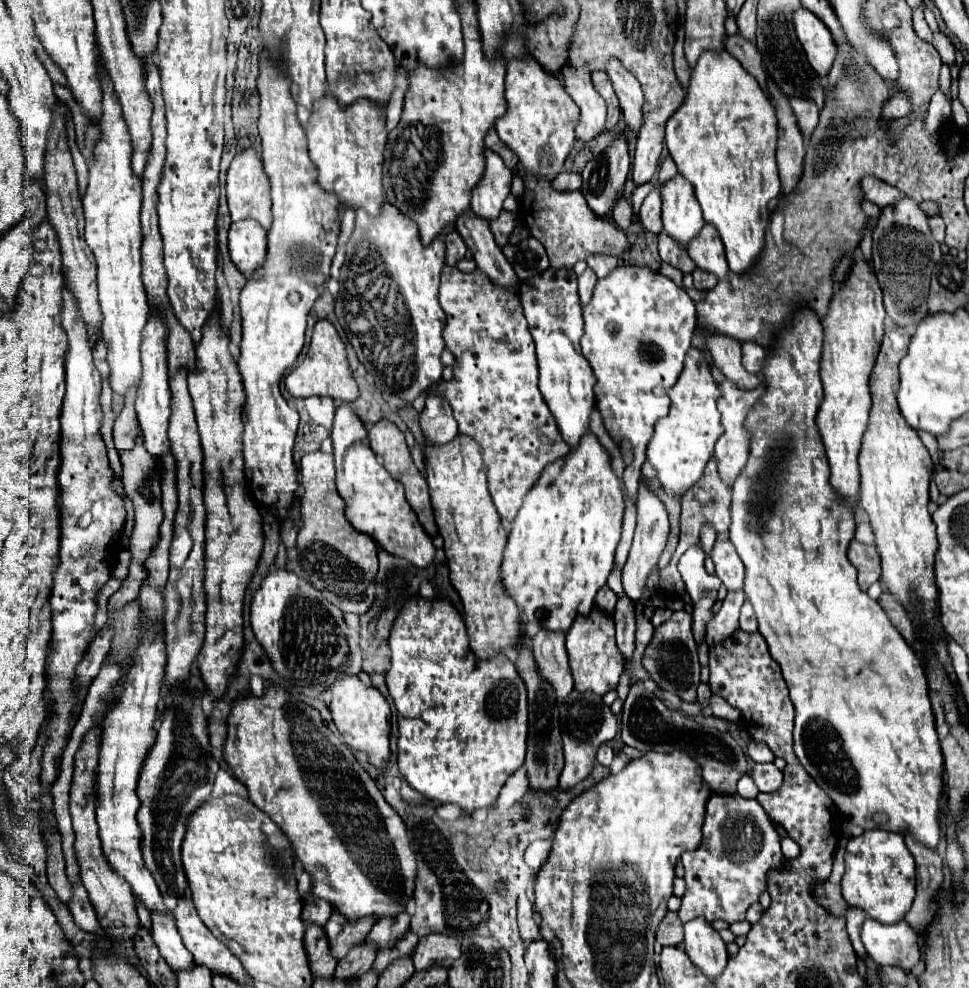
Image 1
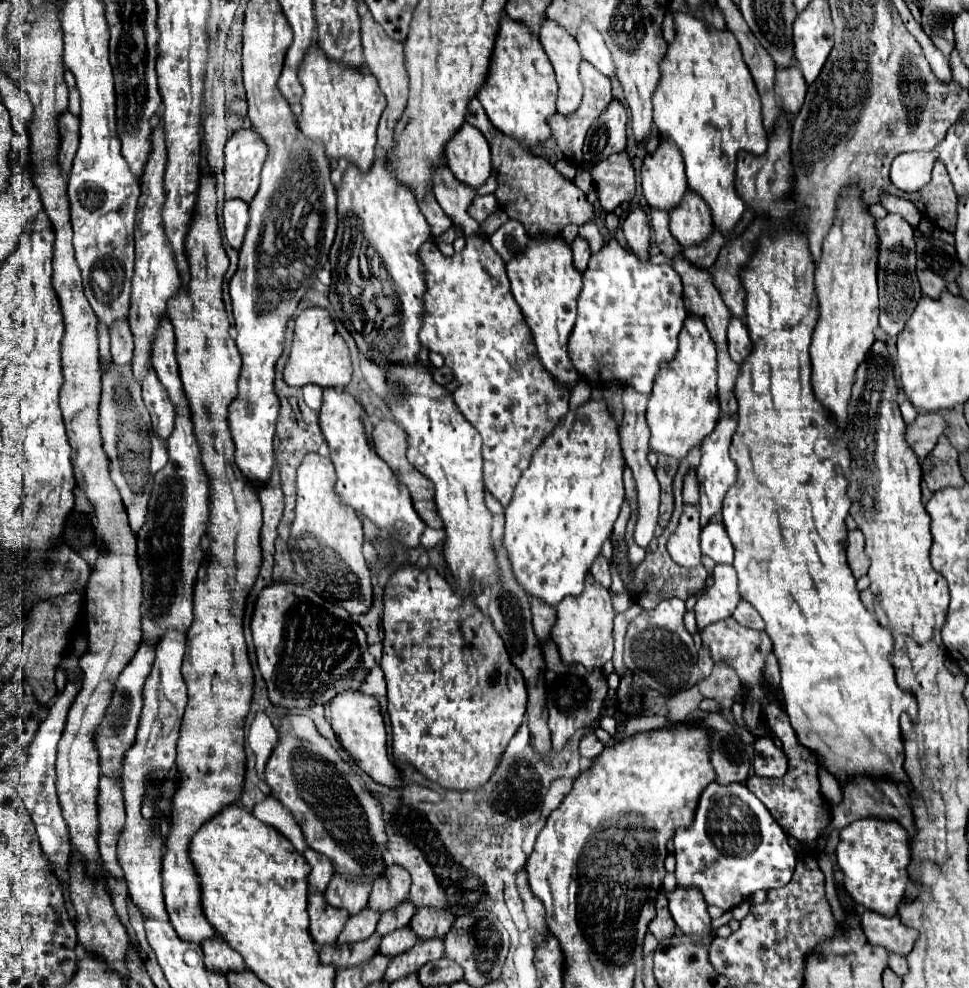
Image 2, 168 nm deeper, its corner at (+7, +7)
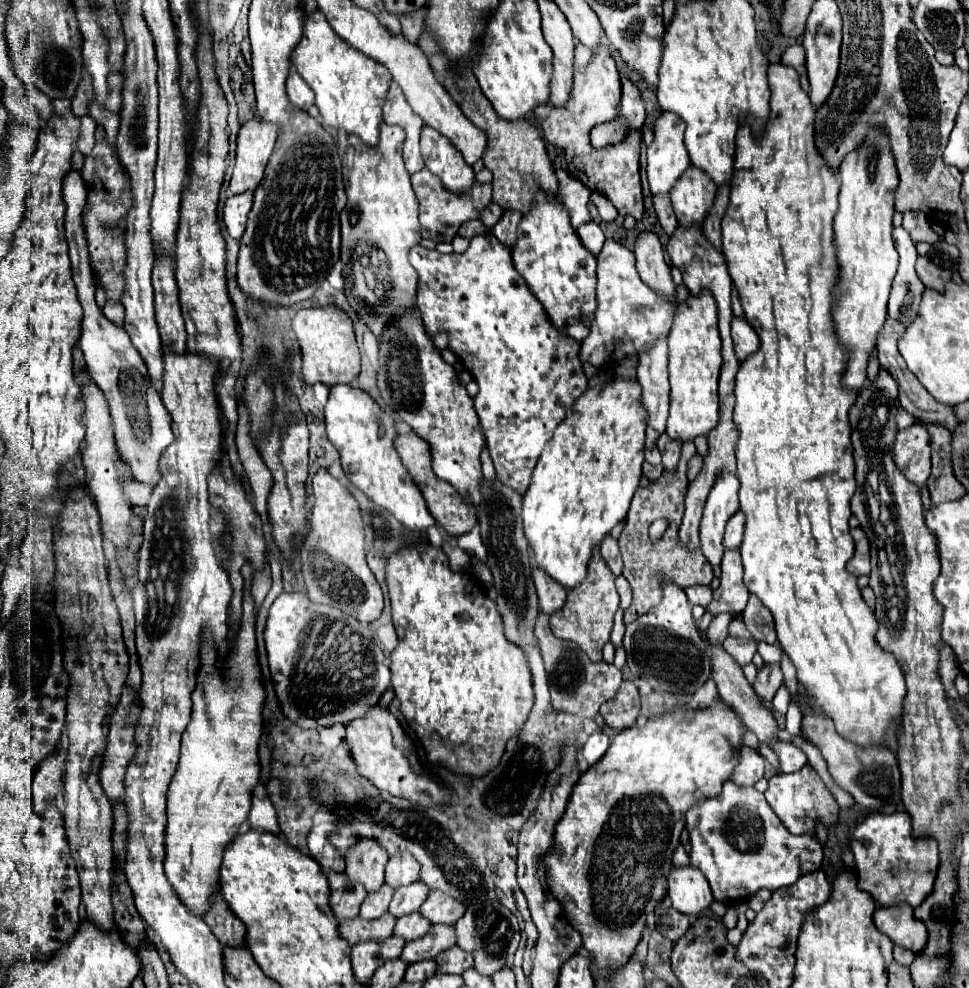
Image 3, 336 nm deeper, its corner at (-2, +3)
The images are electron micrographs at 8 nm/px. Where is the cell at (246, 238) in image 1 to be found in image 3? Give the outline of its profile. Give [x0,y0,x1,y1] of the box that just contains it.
[224,193,252,239]

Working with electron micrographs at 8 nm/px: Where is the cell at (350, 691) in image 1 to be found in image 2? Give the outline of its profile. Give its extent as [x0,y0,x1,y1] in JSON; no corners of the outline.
[329,691,401,789]

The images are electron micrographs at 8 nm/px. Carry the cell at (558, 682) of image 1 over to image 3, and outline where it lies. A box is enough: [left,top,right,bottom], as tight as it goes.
[532,567,566,615]

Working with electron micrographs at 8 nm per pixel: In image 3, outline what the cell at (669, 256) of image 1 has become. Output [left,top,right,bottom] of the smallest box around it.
[654,195,678,235]

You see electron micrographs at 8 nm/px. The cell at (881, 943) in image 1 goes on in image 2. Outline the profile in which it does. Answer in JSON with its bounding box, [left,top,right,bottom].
[861,911,917,955]

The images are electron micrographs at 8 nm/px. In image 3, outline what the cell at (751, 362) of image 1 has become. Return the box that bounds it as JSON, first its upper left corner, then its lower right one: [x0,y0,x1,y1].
[732,317,758,361]

